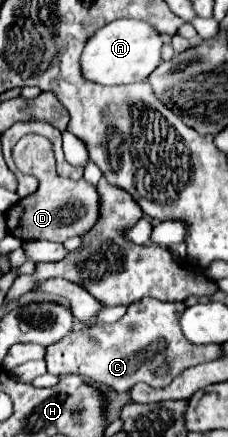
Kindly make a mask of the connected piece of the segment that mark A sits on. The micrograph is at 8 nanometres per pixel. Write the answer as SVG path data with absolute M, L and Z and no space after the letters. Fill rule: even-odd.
M117 19L101 27L85 45L81 55L81 73L85 79L99 85L139 83L161 63L161 35L149 23L137 19Z

